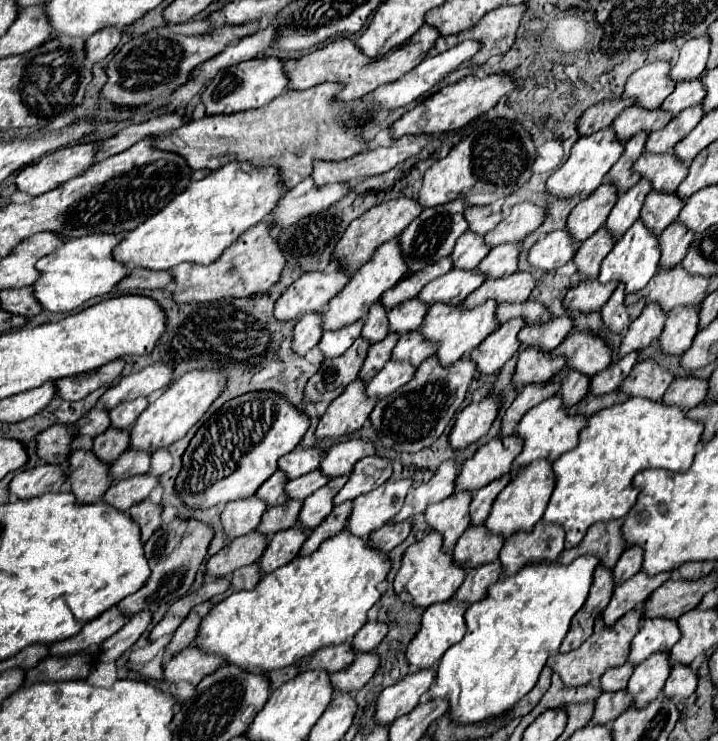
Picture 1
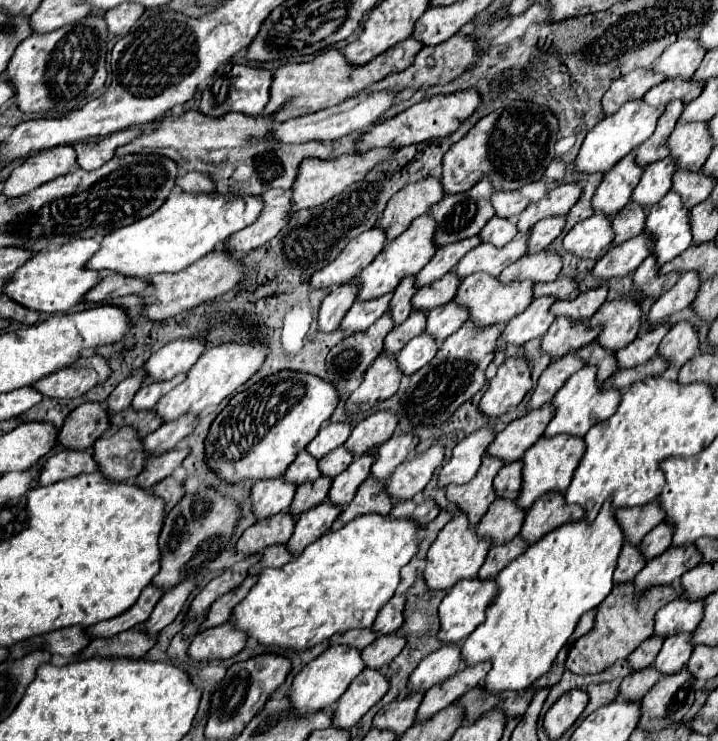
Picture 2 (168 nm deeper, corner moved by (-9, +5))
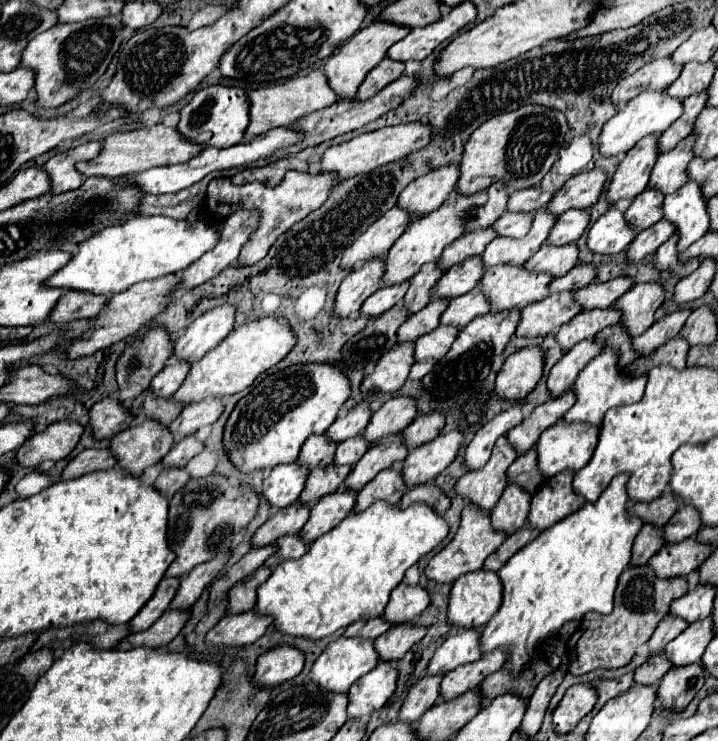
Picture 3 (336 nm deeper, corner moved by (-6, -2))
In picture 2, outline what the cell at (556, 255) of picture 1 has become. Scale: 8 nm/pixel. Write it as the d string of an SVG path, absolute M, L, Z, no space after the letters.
M593 213L591 217L573 225L573 229L563 237L563 249L581 259L595 259L601 249L609 249L613 241L611 219L603 213Z

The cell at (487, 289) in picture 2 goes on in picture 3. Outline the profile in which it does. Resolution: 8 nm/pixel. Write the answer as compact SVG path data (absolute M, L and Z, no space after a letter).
M496 264L486 268L478 286L492 304L490 312L502 312L544 300L550 294L550 282L552 276L548 272L530 272L526 266Z

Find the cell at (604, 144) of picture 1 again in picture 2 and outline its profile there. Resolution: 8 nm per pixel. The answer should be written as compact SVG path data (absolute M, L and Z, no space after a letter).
M643 99L625 103L615 115L601 119L585 137L579 155L575 157L573 165L579 173L607 173L613 165L617 165L623 157L627 157L635 147L651 137L655 131L655 121L663 115L663 109L651 109L645 105Z

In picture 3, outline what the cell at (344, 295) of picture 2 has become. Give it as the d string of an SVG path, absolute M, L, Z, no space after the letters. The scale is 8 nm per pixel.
M372 258L364 262L360 268L352 270L340 284L336 294L336 314L342 318L356 316L378 288L382 288L382 276L386 272L386 258Z

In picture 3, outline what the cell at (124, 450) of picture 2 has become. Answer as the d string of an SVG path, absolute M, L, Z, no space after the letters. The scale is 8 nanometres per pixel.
M144 420L134 424L112 438L110 450L118 458L118 464L140 476L148 466L158 464L172 448L174 438L170 428L158 424L156 420Z

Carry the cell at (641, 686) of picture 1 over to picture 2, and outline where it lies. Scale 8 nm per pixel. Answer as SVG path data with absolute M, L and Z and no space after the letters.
M673 635L667 637L663 641L663 647L657 655L657 659L653 661L653 669L657 669L663 677L669 677L673 673L679 673L679 669L683 669L689 661L689 655L693 651L691 643L689 643L691 635Z

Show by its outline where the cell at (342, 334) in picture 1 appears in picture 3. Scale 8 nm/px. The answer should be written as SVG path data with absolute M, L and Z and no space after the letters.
M406 280L406 282L402 282L402 284L392 284L392 286L380 288L376 294L372 294L372 296L364 302L360 314L378 318L382 312L386 312L386 310L390 310L392 306L396 306L398 302L402 302L402 298L404 298L408 286L410 286L410 284L408 284L408 280Z

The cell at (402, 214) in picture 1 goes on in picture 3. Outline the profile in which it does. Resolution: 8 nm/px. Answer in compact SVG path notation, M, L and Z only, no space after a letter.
M458 164L434 168L404 188L404 192L398 198L398 206L424 216L444 204L444 200L458 182L458 176Z

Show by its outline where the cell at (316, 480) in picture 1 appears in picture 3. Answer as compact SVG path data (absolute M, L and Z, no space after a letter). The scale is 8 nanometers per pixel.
M362 434L352 436L352 438L348 438L348 440L344 440L344 442L338 444L336 456L334 456L334 464L352 464L354 466L364 456L364 452L370 446L372 444Z

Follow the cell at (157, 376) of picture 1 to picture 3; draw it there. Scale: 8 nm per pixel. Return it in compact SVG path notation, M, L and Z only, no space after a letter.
M228 302L206 310L176 340L174 356L178 360L188 360L188 362L200 360L208 350L218 346L232 332L234 316L236 316L236 306Z

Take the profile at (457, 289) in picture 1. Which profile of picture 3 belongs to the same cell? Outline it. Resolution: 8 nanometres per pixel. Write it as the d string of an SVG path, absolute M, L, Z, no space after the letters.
M546 208L536 210L534 224L530 232L524 238L504 238L498 236L488 244L488 248L482 254L484 266L494 264L524 264L532 254L540 250L540 246L546 242L550 230L554 228L558 216L548 212Z

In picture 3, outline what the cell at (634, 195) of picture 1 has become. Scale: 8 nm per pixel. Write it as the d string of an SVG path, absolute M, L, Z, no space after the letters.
M690 134L684 140L680 140L680 144L672 148L672 152L668 150L658 156L658 162L650 178L652 188L658 188L662 194L672 194L688 182L686 168L694 158L694 142L696 134Z

